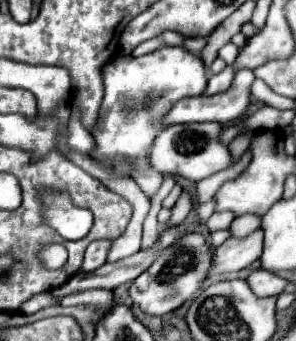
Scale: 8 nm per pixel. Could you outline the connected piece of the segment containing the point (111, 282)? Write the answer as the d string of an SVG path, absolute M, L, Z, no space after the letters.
M163 230L159 240L147 248L147 250L139 250L137 254L123 258L119 262L113 264L103 264L101 268L93 270L93 272L79 272L73 278L65 280L61 286L51 290L51 296L55 300L61 300L63 296L75 294L75 292L85 292L85 290L93 290L93 288L105 288L105 290L115 290L121 284L133 282L141 272L145 272L155 260L157 256L175 242L177 230Z

